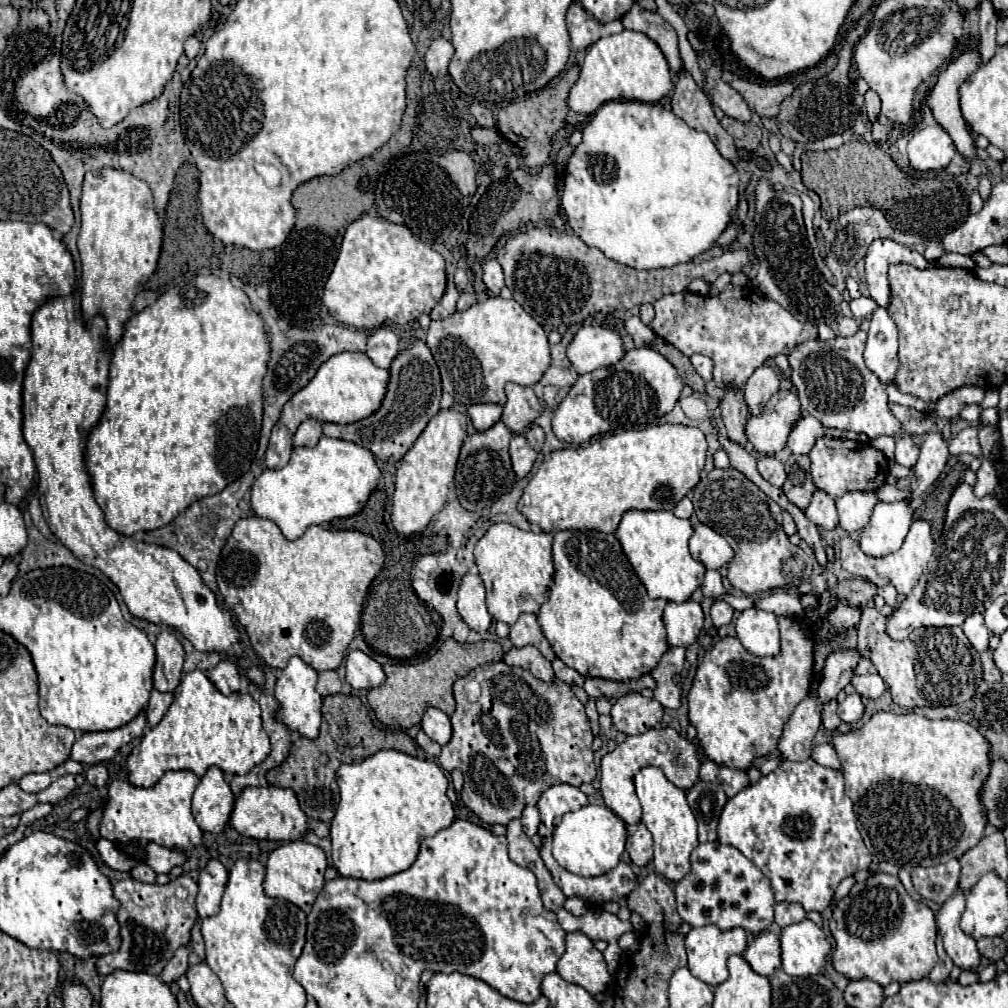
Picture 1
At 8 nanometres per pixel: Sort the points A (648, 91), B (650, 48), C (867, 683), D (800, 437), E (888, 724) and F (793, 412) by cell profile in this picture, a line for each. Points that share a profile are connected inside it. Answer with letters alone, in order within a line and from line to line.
A B
C
D
E
F

